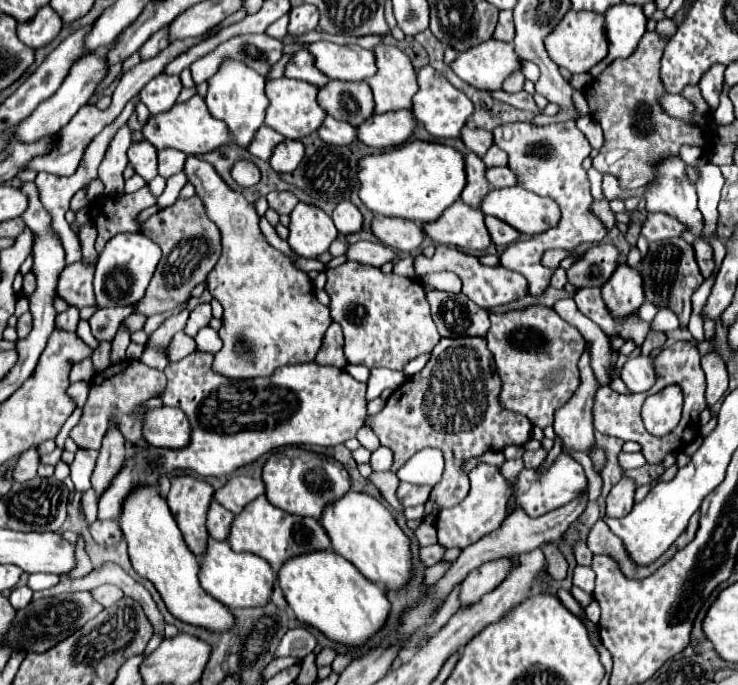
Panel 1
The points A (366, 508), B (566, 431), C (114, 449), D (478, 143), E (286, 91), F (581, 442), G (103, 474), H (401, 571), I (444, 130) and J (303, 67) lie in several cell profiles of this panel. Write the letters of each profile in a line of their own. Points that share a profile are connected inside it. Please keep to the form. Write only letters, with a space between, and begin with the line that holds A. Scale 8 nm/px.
A H
B F
C G
D
E
I
J

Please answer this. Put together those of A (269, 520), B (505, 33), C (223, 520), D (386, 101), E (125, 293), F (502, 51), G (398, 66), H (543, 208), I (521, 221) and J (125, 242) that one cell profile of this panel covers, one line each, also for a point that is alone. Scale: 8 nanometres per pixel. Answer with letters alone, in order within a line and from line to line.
A
B
C
D G
E J
F
H I

